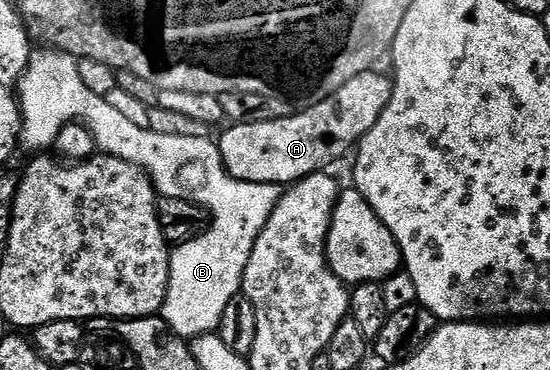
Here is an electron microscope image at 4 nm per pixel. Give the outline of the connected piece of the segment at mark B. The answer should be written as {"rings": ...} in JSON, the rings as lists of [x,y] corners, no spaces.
{"rings":[[[39,49],[32,54],[17,88],[19,114],[23,116],[22,146],[24,148],[27,146],[31,153],[42,152],[54,144],[57,133],[61,133],[65,124],[83,123],[93,135],[96,148],[102,154],[112,155],[121,161],[137,165],[151,178],[152,185],[162,198],[184,199],[203,208],[209,216],[207,230],[188,243],[178,244],[171,251],[171,276],[161,317],[167,322],[169,329],[173,329],[173,333],[188,341],[198,335],[218,332],[221,313],[225,313],[225,305],[229,305],[234,295],[240,294],[245,265],[249,265],[255,238],[267,224],[267,216],[282,197],[284,188],[278,183],[246,183],[230,175],[219,152],[219,144],[214,138],[206,139],[203,135],[170,135],[167,131],[155,131],[156,129],[151,127],[141,129],[138,125],[133,125],[133,121],[128,121],[122,113],[112,109],[106,97],[92,93],[83,84],[81,73],[77,73],[78,64],[79,60],[75,56],[66,55],[64,51]]]}

